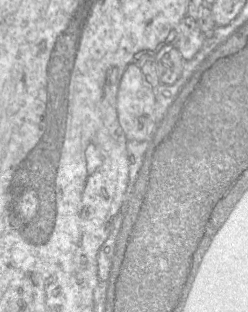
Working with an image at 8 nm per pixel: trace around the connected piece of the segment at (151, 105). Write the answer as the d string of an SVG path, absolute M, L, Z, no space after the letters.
M129 64L124 70L117 92L117 115L128 141L142 141L149 137L155 125L156 98L153 88L145 80L138 64Z

